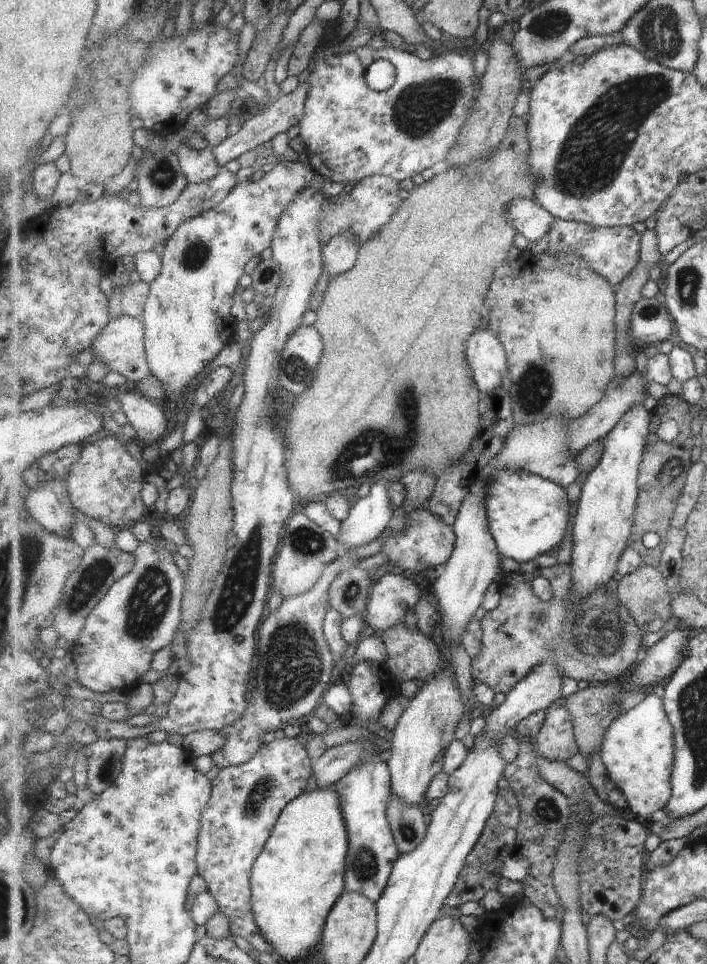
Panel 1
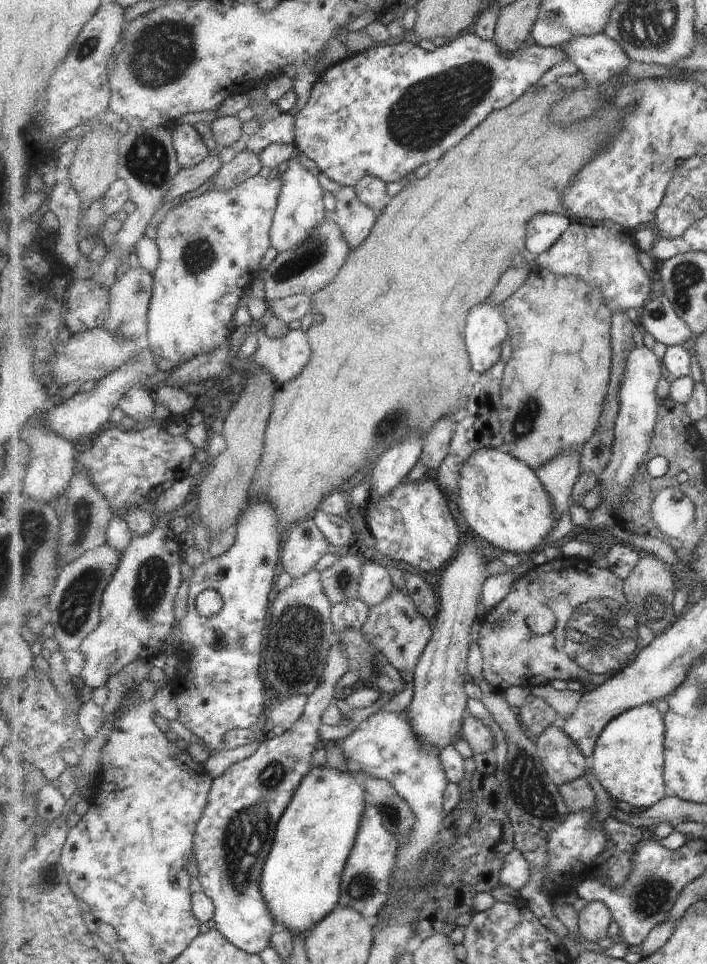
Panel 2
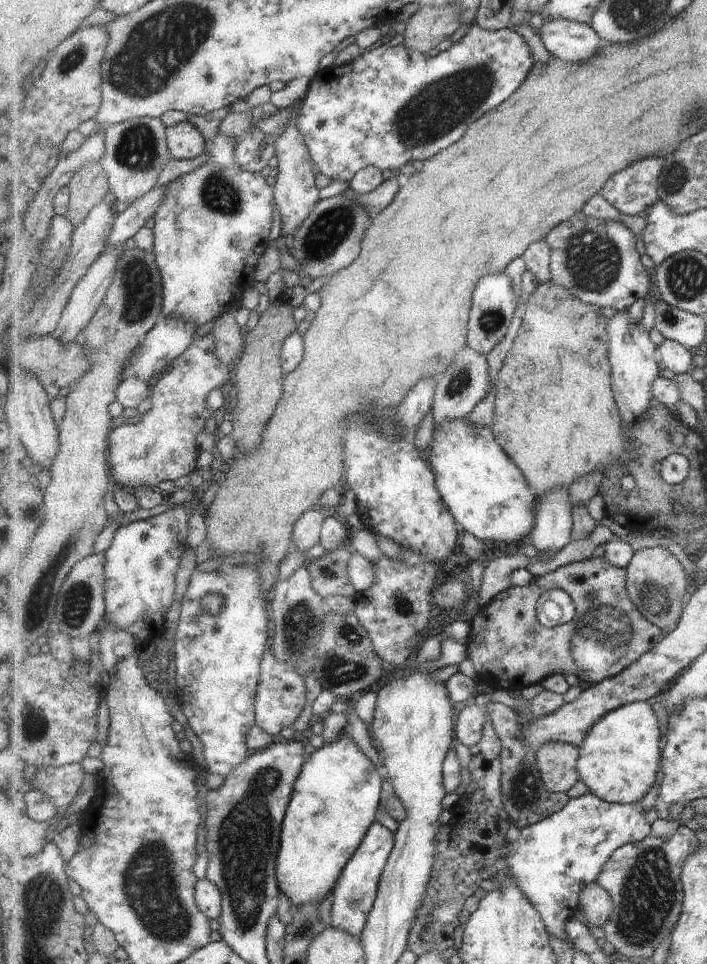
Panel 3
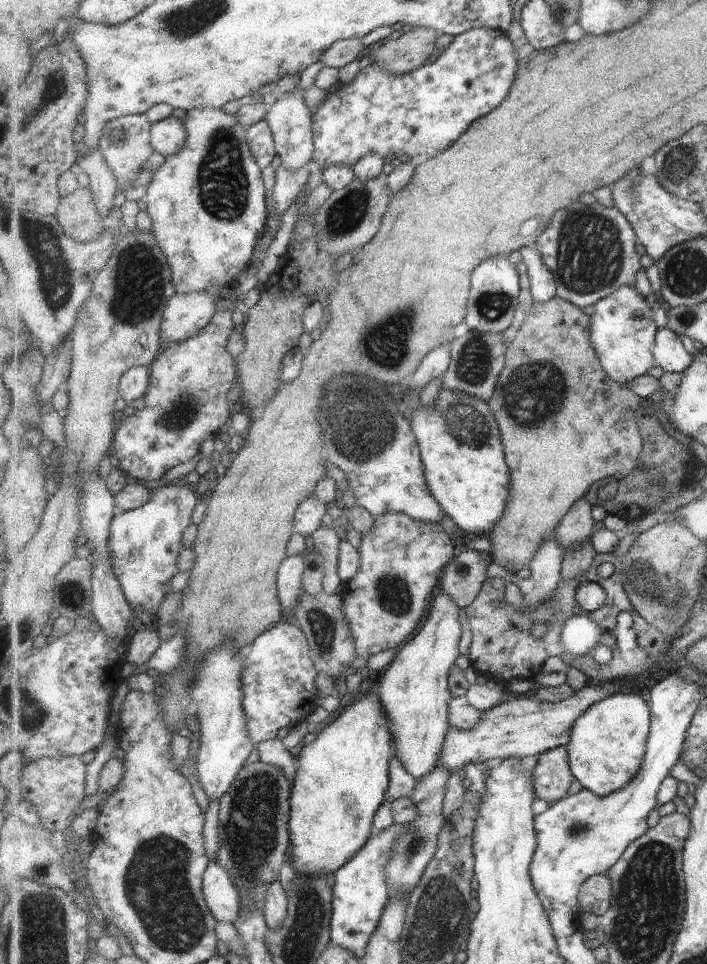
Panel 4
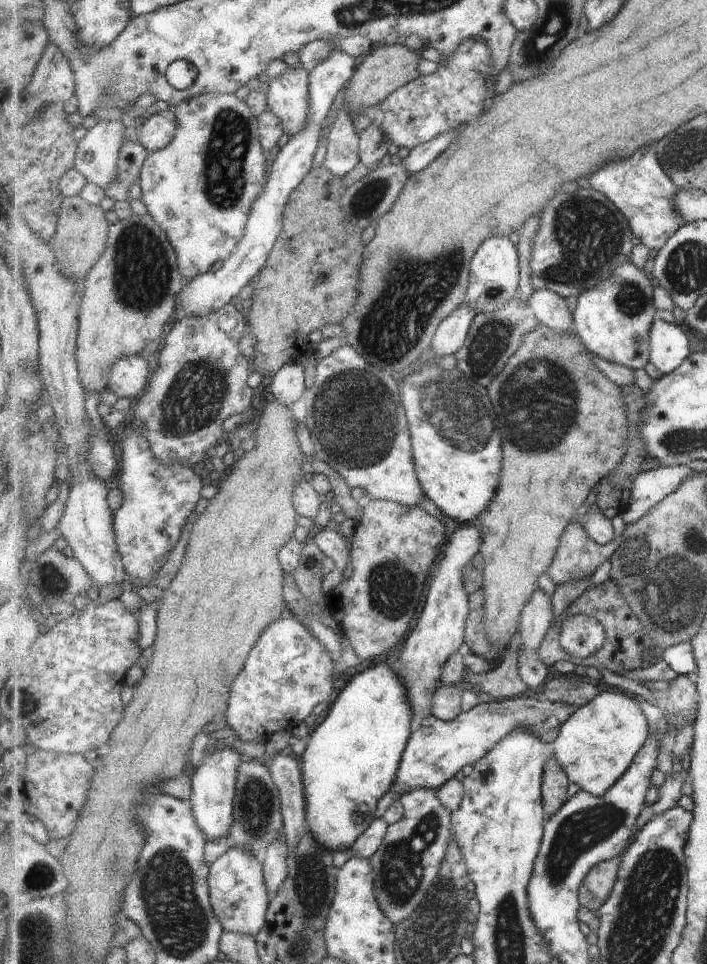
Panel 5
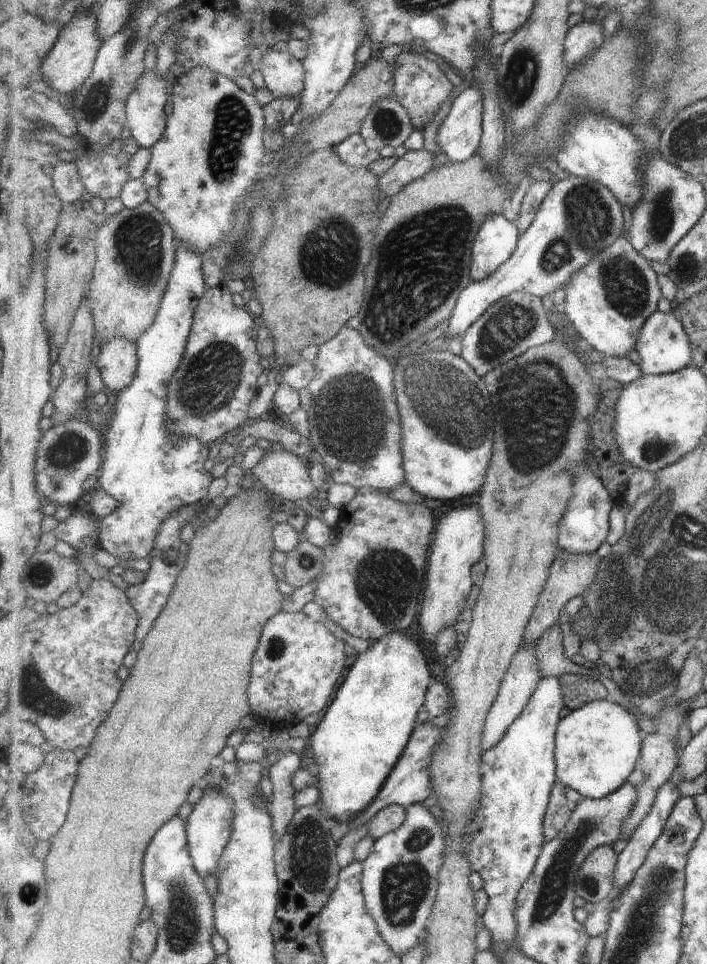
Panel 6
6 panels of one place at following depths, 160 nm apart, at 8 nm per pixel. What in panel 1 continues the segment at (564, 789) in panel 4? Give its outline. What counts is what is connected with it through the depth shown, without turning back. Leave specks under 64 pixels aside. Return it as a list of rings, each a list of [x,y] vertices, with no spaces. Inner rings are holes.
[[[565,705],[546,710],[545,722],[535,739],[538,742],[537,752],[550,761],[565,763],[577,752],[580,754],[574,718]]]

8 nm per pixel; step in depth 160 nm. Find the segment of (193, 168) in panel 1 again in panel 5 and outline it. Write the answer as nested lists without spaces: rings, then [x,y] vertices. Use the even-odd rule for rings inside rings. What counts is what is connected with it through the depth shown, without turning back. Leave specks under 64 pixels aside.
[[[172,111],[155,113],[143,122],[139,142],[150,152],[164,149],[175,138],[177,117]]]

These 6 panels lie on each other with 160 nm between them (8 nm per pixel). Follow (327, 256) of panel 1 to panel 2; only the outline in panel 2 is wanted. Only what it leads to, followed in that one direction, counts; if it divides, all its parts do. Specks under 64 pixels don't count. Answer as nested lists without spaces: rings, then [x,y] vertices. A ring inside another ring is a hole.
[[[325,174],[317,176],[325,190],[329,190],[336,201],[334,216],[343,238],[348,241],[351,251],[359,248],[371,234],[380,213],[366,205],[353,187],[346,187]]]

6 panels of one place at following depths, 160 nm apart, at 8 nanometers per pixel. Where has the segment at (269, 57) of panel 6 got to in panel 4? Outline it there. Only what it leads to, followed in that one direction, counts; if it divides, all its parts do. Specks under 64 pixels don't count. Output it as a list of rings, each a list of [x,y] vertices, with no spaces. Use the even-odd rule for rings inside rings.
[[[287,92],[280,94],[280,98],[269,106],[266,114],[266,120],[272,128],[273,136],[276,144],[276,155],[280,158],[283,168],[288,171],[294,171],[304,167],[307,162],[311,162],[312,156],[315,154],[313,119],[312,110],[307,107],[303,100],[303,92]]]

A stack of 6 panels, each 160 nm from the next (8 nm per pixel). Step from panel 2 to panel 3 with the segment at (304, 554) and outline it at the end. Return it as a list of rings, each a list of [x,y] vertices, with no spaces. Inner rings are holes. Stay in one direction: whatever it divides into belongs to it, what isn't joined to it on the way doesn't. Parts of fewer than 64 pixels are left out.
[[[321,506],[309,509],[296,522],[292,532],[293,547],[302,552],[309,552],[313,546],[320,544],[322,528],[328,512]]]

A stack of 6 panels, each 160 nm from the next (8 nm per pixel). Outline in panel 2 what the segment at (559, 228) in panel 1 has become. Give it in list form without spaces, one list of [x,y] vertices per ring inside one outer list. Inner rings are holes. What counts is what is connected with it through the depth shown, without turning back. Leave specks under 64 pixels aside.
[[[571,221],[569,228],[545,254],[535,256],[534,265],[558,275],[581,277],[599,287],[613,311],[639,310],[648,302],[651,278],[639,262],[639,250],[633,234],[634,231],[622,228],[613,221],[602,221],[601,226],[585,226]]]

